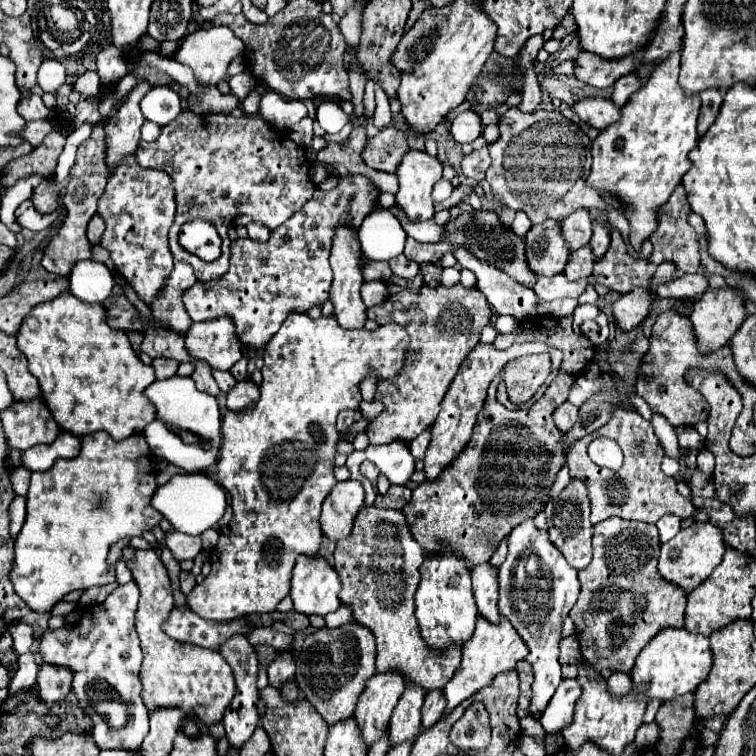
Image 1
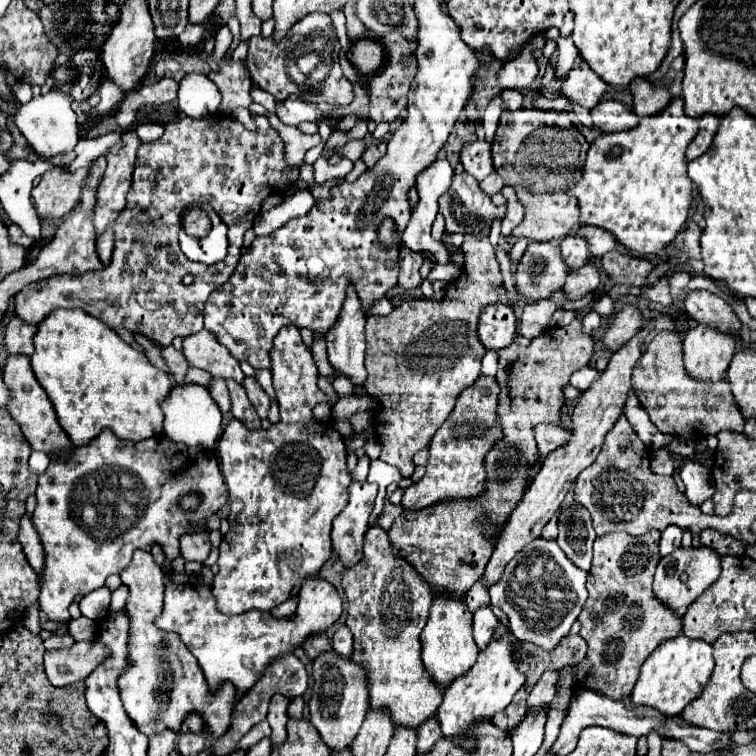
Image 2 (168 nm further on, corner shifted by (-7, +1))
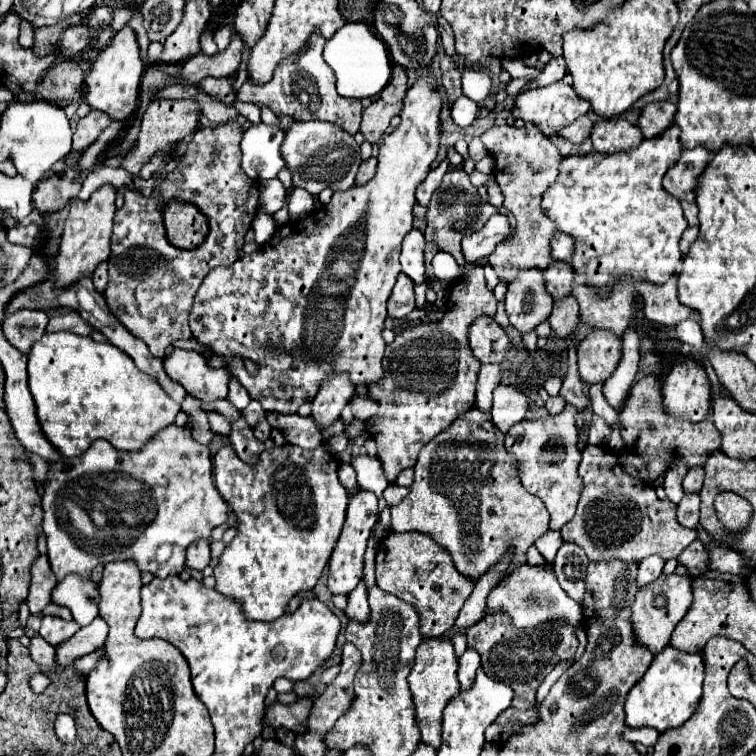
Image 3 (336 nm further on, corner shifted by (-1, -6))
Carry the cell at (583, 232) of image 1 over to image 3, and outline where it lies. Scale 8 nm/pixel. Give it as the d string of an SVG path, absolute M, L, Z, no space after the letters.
M552 263L548 271L544 271L544 281L546 281L546 291L552 295L554 301L562 299L564 295L570 295L572 289L572 267L566 263Z

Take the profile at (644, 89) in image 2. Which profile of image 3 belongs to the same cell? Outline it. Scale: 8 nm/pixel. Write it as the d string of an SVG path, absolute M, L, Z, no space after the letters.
M658 101L658 103L646 105L646 109L642 111L642 115L638 119L638 127L642 129L644 137L654 139L660 133L664 133L670 125L674 125L676 109L678 107L670 101Z

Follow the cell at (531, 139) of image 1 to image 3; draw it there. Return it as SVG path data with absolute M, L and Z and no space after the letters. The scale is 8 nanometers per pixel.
M526 123L524 127L492 127L480 139L496 161L494 177L504 193L504 207L518 221L514 235L508 241L500 243L498 249L486 259L488 265L492 265L494 269L548 269L548 265L552 263L548 243L556 227L546 215L542 215L540 199L558 175L560 153L556 145L550 137L540 135L540 131L532 127L532 123Z

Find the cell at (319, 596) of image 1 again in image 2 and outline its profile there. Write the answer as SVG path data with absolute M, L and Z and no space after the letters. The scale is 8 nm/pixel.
M168 574L164 592L164 610L156 620L162 630L176 632L188 650L200 662L210 690L216 690L222 682L230 680L236 686L238 698L242 698L260 678L266 664L284 652L292 652L296 644L310 634L328 630L342 614L342 598L328 580L306 580L298 592L298 608L292 620L270 620L270 612L250 610L240 616L226 616L216 610L210 586L200 576Z

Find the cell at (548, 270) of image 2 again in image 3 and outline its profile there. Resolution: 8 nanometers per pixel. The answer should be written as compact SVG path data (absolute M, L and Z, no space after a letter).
M518 271L518 279L508 285L504 303L510 325L526 335L548 319L554 301L544 291L542 271Z

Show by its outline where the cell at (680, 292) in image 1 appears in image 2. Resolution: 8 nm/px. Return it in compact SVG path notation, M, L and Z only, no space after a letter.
M708 290L688 292L684 298L684 310L696 322L722 328L736 336L740 334L740 320L736 318L734 310L720 296L708 292Z

